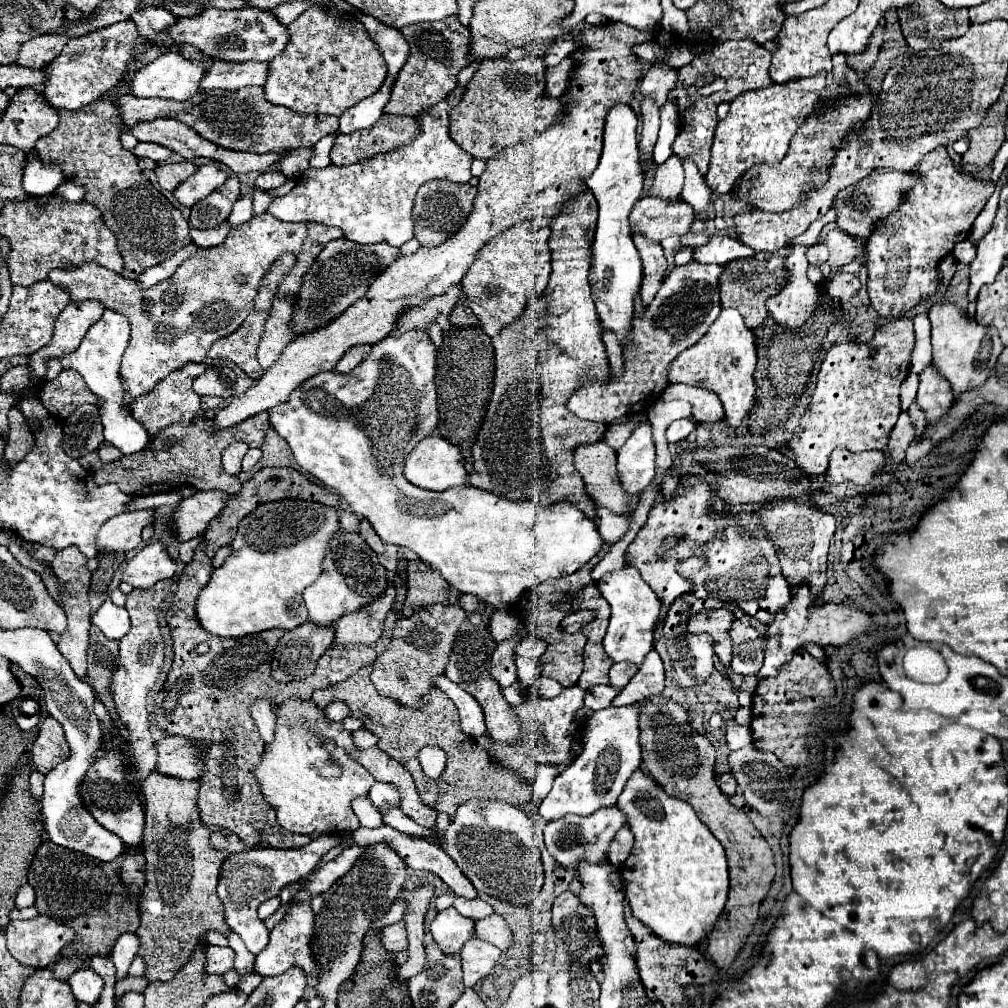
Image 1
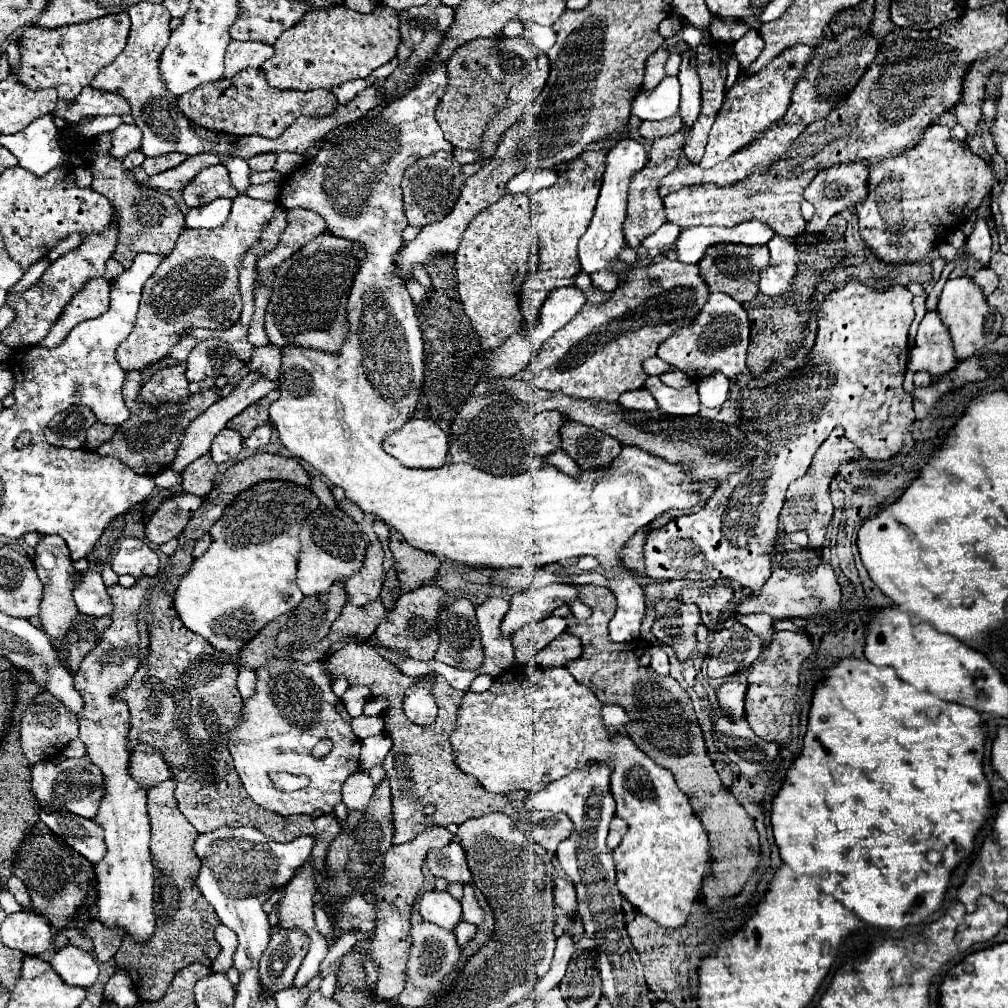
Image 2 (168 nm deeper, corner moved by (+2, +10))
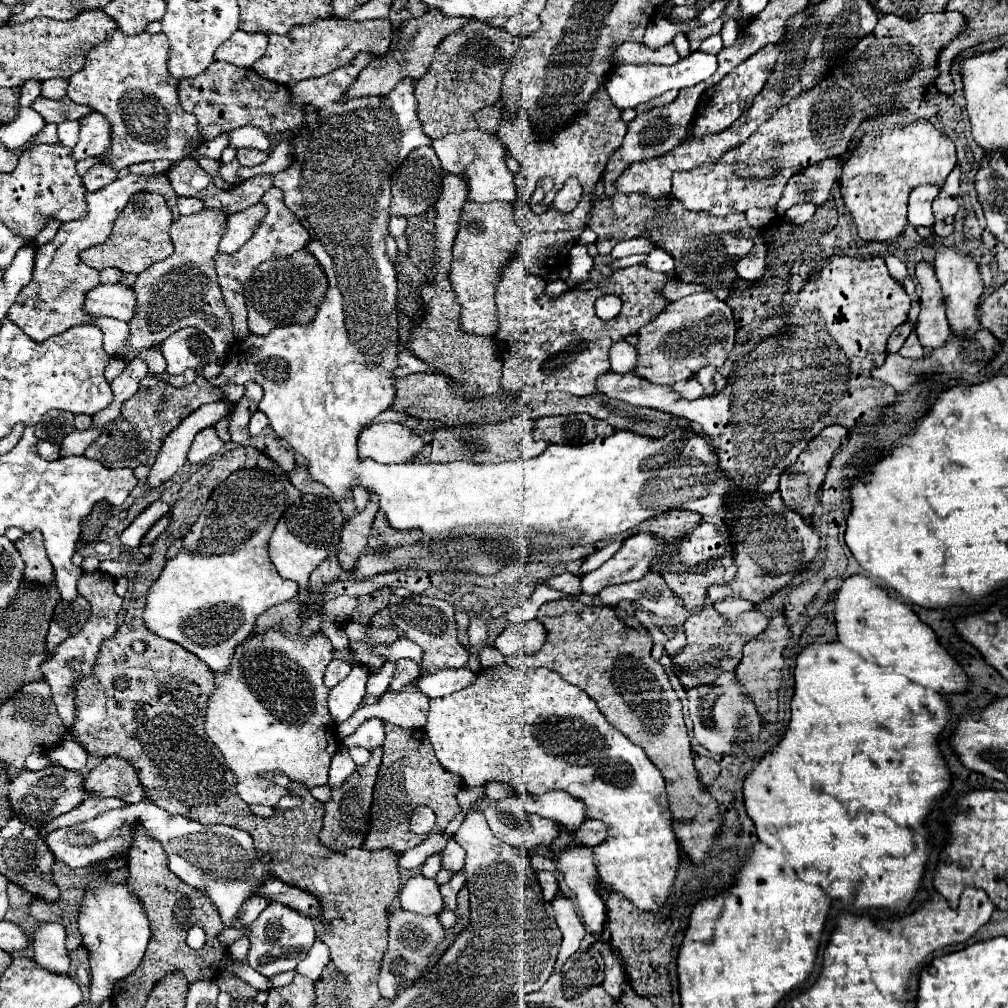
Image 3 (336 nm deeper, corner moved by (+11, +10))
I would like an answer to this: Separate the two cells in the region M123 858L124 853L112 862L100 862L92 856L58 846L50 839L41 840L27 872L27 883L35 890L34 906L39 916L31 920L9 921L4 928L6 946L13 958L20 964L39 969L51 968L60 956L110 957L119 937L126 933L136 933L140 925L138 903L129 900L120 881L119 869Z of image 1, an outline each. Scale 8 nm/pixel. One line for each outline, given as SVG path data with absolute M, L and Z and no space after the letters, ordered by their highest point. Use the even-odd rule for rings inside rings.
M50 839L42 841L31 859L27 872L27 883L35 890L35 908L39 915L54 918L56 922L62 922L75 931L75 939L70 942L61 953L62 957L76 955L78 957L102 956L110 957L113 945L122 934L136 933L140 925L138 903L130 901L126 895L126 889L120 881L119 869L123 861L124 853L112 862L100 862L92 856L86 856L81 852L68 850L54 844Z
M42 915L32 918L31 920L9 921L4 928L6 936L6 946L9 953L20 964L33 967L34 969L52 967L58 957L61 956L62 950L73 942L75 931L62 922L56 922L54 918Z

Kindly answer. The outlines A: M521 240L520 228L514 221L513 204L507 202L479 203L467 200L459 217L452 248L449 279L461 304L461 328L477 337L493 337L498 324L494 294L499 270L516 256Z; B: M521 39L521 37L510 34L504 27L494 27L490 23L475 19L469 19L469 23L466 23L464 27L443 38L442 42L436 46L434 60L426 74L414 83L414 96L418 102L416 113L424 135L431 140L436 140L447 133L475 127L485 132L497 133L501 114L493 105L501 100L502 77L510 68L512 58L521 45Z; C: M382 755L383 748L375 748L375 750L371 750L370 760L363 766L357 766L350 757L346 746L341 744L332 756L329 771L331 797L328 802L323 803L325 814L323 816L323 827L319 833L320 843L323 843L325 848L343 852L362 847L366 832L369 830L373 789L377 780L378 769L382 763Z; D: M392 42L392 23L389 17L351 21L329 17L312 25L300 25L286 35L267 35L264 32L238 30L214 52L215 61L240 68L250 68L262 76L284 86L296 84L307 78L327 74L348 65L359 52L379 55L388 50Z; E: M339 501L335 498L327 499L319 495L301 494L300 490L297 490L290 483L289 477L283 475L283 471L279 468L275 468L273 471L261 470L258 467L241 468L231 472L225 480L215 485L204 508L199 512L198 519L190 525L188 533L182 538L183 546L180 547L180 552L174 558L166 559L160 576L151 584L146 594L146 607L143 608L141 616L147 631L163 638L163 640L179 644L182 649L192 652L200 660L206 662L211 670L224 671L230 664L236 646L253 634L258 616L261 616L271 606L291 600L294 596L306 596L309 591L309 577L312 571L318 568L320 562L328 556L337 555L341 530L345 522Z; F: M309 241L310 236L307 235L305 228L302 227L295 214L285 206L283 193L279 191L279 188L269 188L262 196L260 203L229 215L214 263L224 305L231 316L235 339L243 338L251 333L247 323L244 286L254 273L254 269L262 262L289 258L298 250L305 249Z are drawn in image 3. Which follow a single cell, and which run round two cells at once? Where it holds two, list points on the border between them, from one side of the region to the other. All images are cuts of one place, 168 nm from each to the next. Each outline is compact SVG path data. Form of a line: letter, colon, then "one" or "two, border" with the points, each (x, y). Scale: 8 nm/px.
A: one
B: two, border (492, 105), (480, 107), (473, 114), (473, 119), (477, 126)
C: two, border (357, 766), (340, 784), (331, 787)
D: two, border (269, 35), (265, 52), (253, 66)
E: two, border (301, 495), (278, 517), (266, 541), (269, 560), (284, 578), (297, 583), (299, 595)
F: two, border (260, 203), (266, 208), (266, 211), (251, 235), (233, 252), (219, 251)

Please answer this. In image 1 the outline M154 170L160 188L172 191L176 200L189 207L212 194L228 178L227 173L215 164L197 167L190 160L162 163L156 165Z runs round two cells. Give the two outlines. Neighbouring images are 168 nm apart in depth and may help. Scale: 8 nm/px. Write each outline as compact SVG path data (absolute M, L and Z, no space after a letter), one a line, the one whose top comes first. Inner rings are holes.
M187 160L169 164L162 163L160 166L156 165L154 170L160 188L172 191L176 186L182 185L182 182L197 170L197 165Z
M203 164L198 166L197 170L182 182L182 185L176 186L172 194L181 204L190 207L212 194L227 181L227 178L227 173L215 164Z

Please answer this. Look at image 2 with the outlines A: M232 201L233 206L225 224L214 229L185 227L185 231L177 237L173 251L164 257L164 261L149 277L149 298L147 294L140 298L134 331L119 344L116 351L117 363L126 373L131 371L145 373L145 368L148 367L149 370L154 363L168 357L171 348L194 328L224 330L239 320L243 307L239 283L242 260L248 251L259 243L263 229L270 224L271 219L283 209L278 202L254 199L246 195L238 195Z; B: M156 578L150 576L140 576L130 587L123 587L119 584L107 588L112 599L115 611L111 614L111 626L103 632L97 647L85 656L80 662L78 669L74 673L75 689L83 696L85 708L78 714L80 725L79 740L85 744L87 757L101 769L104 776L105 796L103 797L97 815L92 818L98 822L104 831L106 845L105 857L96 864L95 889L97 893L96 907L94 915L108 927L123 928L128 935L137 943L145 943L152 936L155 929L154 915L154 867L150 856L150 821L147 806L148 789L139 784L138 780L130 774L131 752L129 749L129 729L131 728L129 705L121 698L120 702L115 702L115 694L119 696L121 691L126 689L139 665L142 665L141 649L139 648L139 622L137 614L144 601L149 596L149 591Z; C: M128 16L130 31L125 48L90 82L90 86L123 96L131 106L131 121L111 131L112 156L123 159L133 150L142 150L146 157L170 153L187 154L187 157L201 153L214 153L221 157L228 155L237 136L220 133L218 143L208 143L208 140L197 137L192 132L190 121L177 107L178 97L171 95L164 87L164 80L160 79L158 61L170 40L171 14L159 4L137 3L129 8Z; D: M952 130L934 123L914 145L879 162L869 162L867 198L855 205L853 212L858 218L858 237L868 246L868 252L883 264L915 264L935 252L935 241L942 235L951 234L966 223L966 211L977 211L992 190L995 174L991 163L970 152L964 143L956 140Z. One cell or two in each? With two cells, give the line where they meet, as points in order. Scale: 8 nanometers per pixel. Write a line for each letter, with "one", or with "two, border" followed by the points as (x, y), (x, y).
A: one
B: one
C: two, border (130, 121), (142, 133), (140, 149)
D: one

